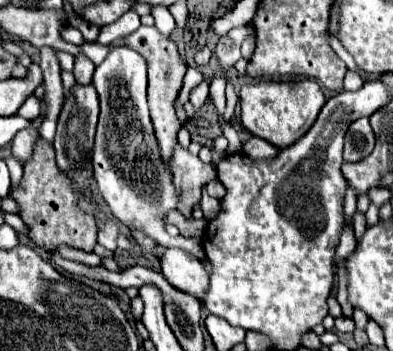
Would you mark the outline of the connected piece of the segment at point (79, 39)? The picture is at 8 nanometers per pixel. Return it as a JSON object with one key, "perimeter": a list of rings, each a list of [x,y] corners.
{"perimeter":[[[65,27],[65,29],[61,29],[61,37],[63,37],[65,41],[73,43],[73,45],[83,45],[83,43],[85,43],[83,35],[81,35],[77,29],[73,29],[73,27]]]}

